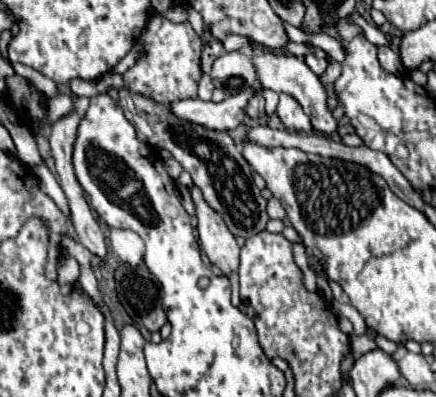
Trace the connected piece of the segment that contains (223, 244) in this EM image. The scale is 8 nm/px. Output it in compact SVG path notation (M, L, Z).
M192 187L192 199L196 205L196 219L198 219L198 235L204 253L208 255L210 263L216 265L224 277L230 277L238 271L240 265L240 247L234 235L228 231L220 215L208 207L202 199L200 189Z

